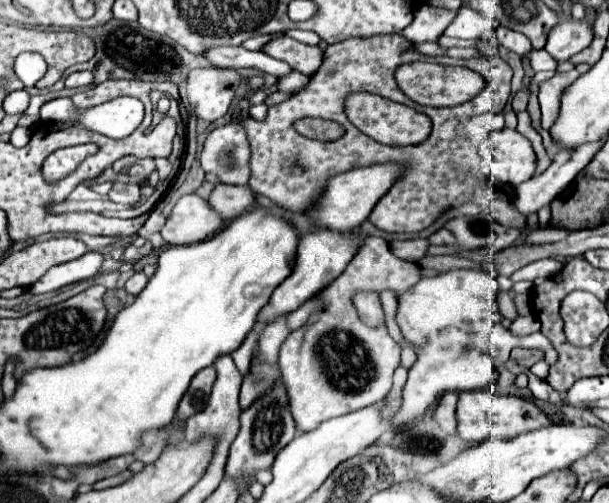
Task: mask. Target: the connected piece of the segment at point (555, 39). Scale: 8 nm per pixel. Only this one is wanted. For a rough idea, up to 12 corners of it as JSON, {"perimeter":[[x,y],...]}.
{"perimeter":[[563,20],[545,50],[565,62],[593,40],[593,28]]}

